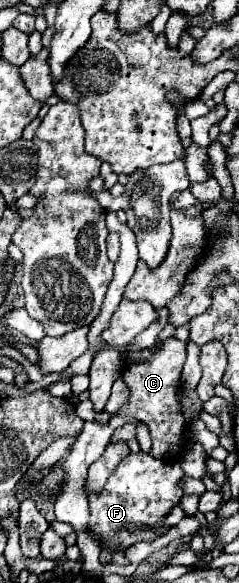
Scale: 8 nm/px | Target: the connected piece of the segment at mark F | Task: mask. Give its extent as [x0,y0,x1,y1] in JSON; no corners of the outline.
[87,453,183,565]

